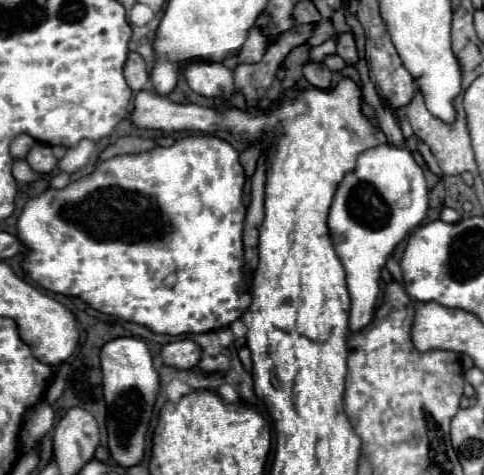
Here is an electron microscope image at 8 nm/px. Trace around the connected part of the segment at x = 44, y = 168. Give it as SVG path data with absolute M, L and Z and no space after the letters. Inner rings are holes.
M36 144L36 146L28 152L26 162L28 162L30 168L32 168L34 172L38 172L38 174L50 174L50 172L56 168L56 164L58 164L58 160L54 158L52 148L50 148L48 144Z

